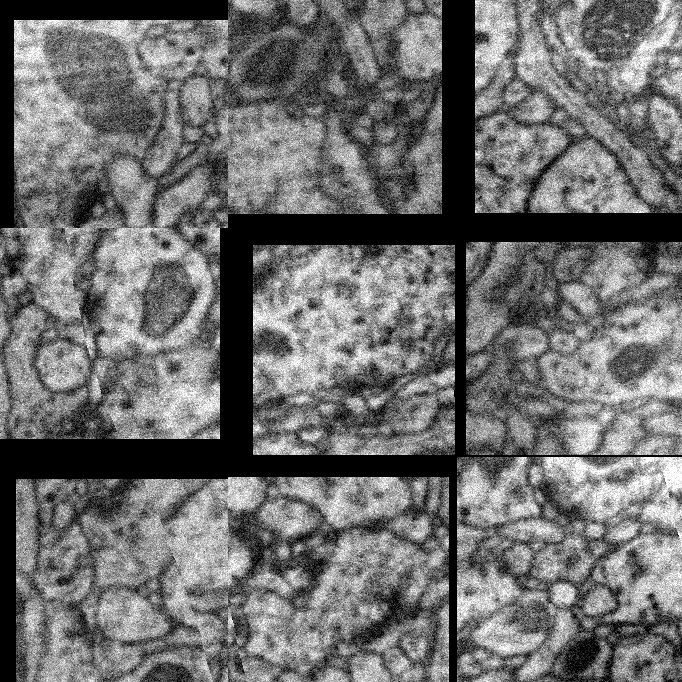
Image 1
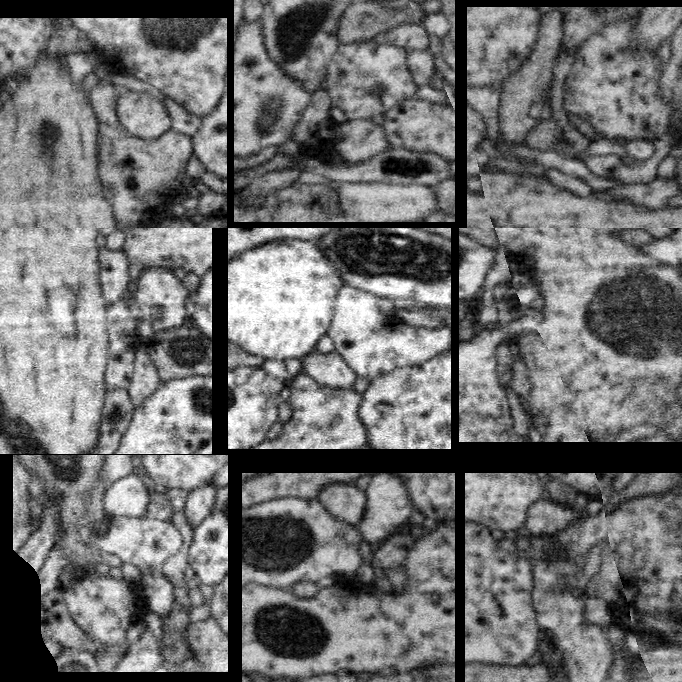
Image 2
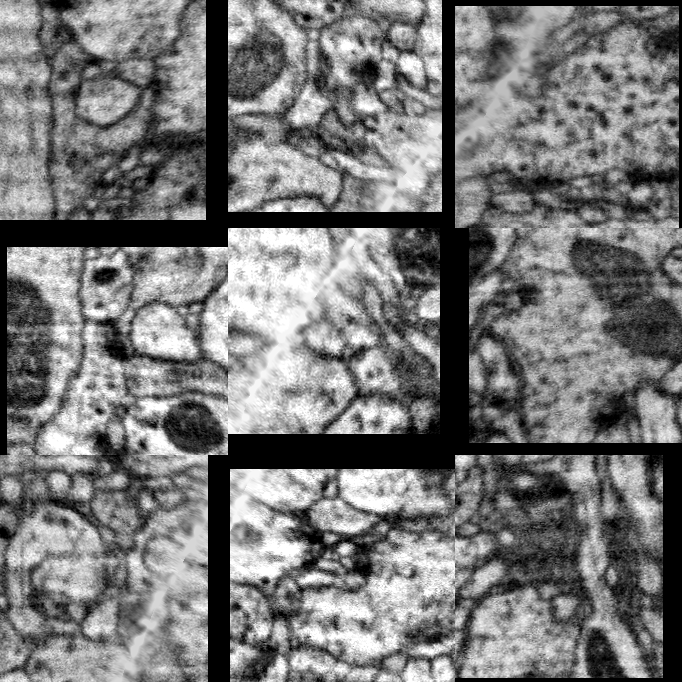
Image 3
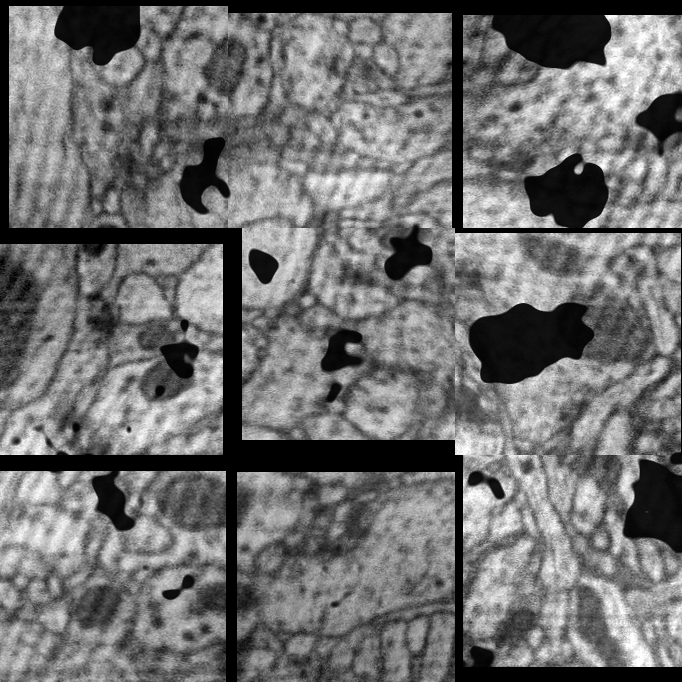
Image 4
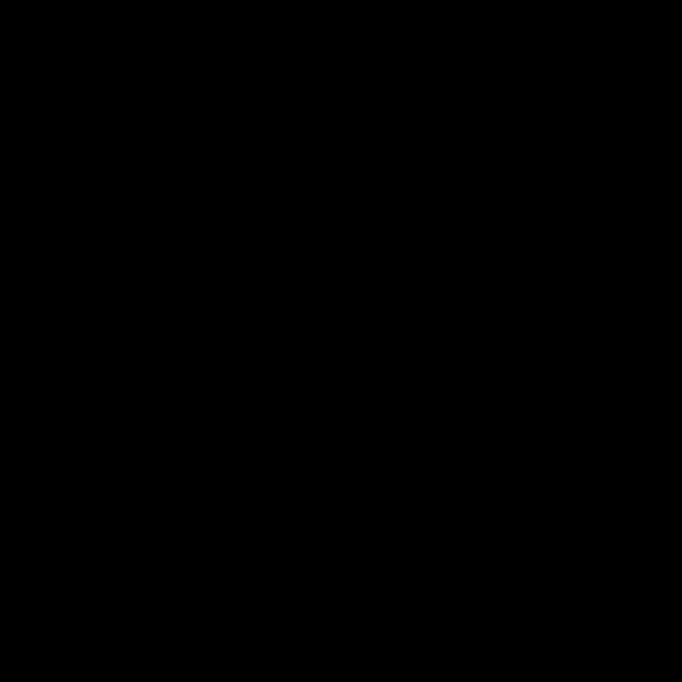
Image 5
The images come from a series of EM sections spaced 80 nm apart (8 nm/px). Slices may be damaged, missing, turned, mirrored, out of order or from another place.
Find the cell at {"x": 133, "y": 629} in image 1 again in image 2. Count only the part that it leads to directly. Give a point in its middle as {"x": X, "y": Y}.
{"x": 161, "y": 295}

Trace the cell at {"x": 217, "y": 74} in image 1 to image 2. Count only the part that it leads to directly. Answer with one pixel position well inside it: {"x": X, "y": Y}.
{"x": 674, "y": 251}

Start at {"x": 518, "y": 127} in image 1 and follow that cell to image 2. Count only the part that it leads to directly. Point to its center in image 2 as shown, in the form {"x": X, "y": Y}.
{"x": 326, "y": 422}

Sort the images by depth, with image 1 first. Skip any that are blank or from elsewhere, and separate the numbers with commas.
1, 3, 4, 2

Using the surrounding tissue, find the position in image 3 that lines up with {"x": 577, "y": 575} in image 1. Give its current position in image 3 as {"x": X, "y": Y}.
{"x": 140, "y": 528}

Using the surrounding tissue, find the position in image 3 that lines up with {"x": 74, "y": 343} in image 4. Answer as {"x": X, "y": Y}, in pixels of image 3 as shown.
{"x": 89, "y": 364}

